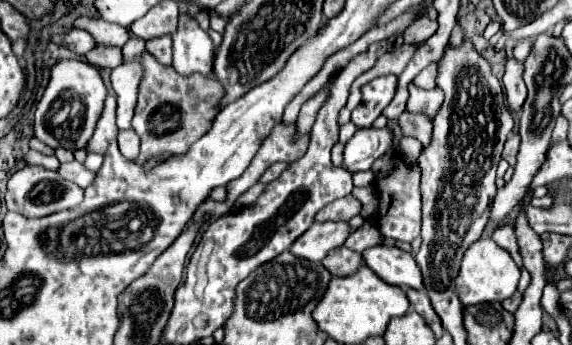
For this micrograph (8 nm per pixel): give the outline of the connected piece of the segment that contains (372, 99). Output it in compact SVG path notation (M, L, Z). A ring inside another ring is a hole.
M379 76L361 88L361 104L351 112L351 122L357 128L369 128L381 110L393 100L397 92L397 76Z

